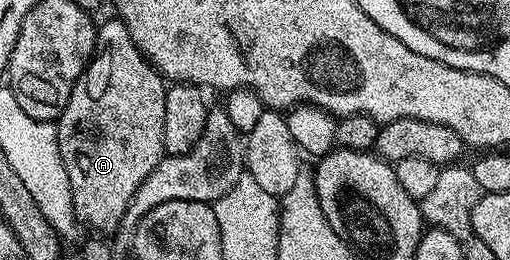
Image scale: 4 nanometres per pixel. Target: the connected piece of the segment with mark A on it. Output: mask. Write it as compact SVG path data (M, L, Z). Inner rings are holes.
M116 16L110 18L110 22L97 26L93 57L85 65L60 118L55 122L63 168L67 168L67 180L71 180L71 200L77 221L82 227L90 226L101 236L120 230L123 212L127 212L127 204L131 204L135 192L139 192L139 184L143 184L143 180L151 176L151 168L166 157L163 144L166 79L146 60L143 52L139 52L125 23Z

